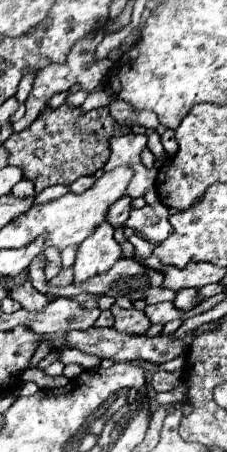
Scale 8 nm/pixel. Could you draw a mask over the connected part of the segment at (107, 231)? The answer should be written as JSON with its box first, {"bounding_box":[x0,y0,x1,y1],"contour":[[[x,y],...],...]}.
{"bounding_box":[73,223,121,285],"contour":[[[101,223],[77,249],[73,263],[73,283],[81,285],[89,277],[109,271],[121,259],[121,245],[113,239],[113,227]]]}

